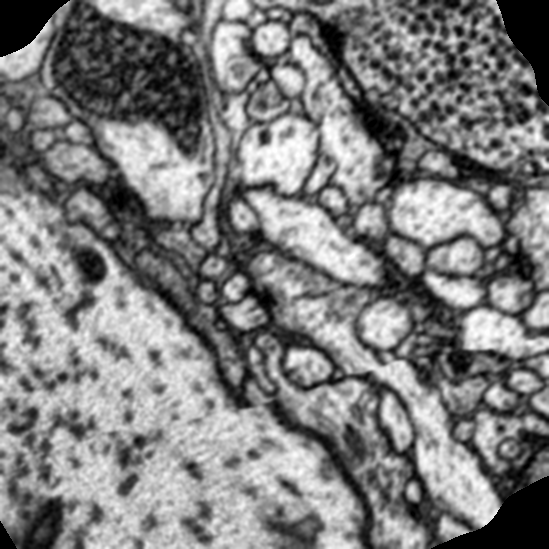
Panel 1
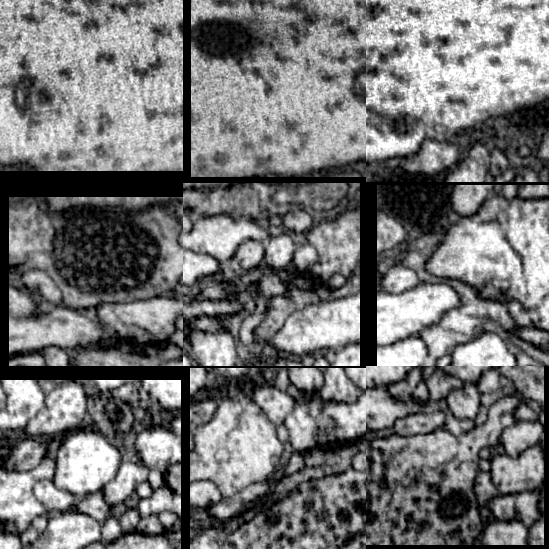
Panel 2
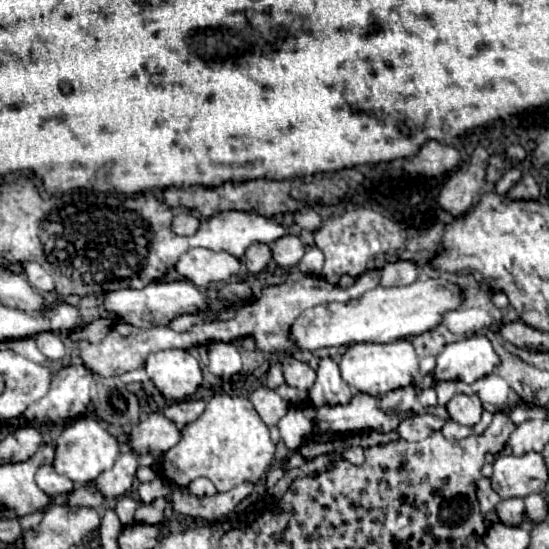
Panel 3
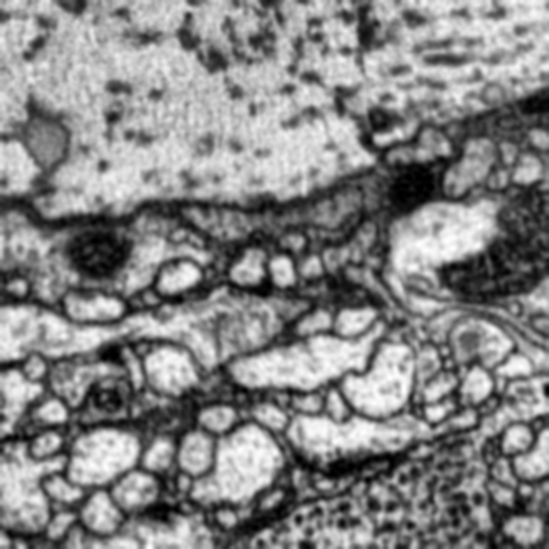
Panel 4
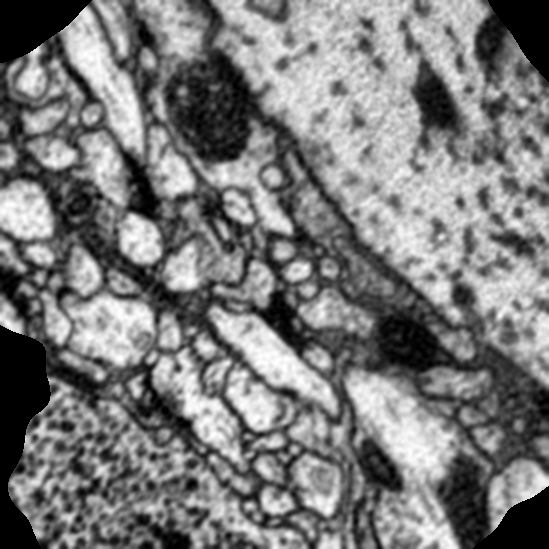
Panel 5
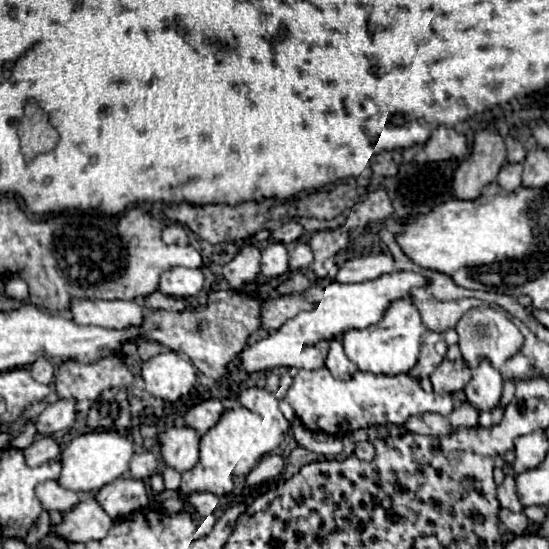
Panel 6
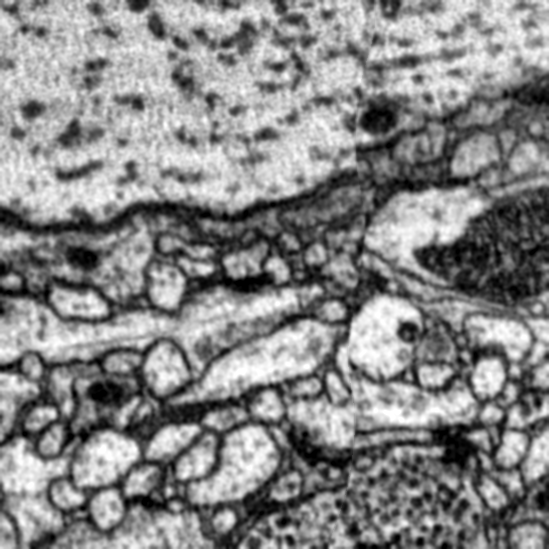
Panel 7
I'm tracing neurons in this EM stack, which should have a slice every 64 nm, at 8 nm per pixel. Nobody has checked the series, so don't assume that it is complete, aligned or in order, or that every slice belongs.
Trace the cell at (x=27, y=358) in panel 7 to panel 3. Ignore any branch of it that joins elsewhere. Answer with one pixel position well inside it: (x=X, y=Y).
(x=48, y=343)

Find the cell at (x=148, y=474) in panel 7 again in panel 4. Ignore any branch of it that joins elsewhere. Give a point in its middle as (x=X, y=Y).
(x=140, y=492)

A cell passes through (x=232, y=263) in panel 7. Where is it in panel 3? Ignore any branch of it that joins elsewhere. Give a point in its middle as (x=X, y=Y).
(x=258, y=256)

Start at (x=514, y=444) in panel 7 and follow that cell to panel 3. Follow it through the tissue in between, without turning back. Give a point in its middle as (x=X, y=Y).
(x=533, y=435)

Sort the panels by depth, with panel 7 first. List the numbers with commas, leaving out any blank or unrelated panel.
7, 1, 4, 6, 5, 2, 3

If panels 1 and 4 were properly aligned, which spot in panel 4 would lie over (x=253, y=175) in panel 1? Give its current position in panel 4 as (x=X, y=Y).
(x=379, y=349)

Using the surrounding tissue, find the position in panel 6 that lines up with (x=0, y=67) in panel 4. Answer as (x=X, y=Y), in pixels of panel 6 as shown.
(x=0, y=62)

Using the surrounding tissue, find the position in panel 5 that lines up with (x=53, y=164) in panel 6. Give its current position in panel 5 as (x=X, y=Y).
(x=257, y=32)

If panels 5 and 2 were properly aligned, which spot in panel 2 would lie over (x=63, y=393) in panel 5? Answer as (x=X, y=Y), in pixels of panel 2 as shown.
(x=261, y=526)

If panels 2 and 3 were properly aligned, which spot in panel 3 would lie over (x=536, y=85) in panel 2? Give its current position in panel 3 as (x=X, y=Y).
(x=536, y=87)

